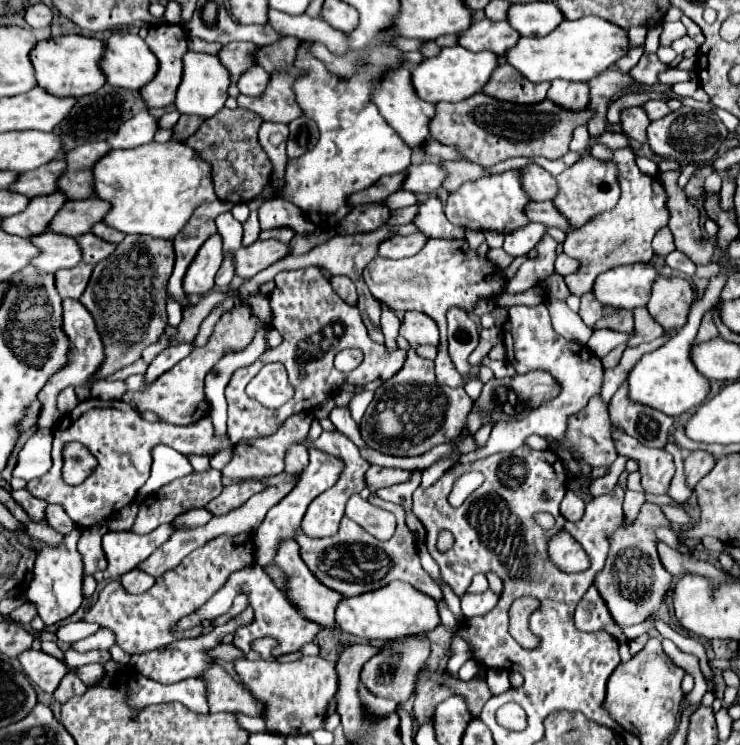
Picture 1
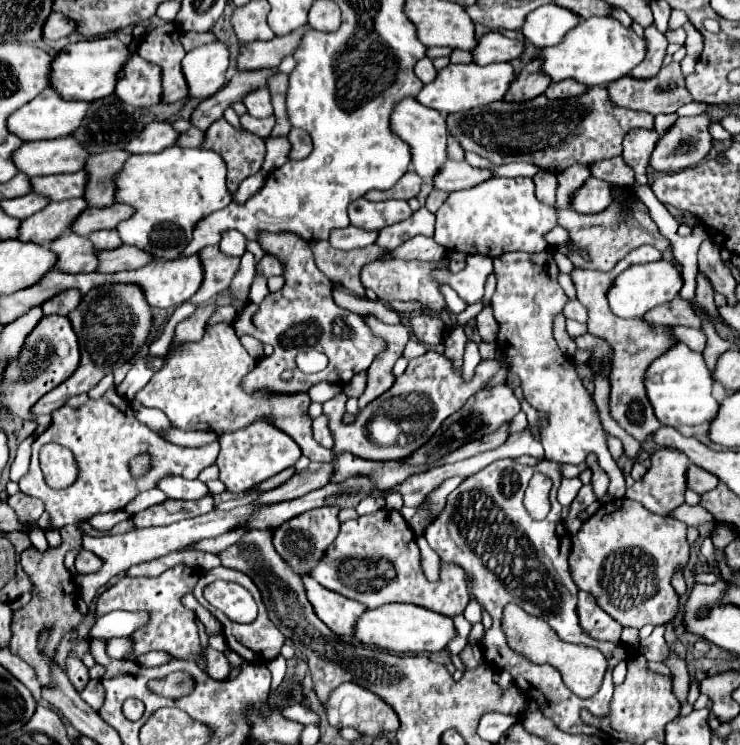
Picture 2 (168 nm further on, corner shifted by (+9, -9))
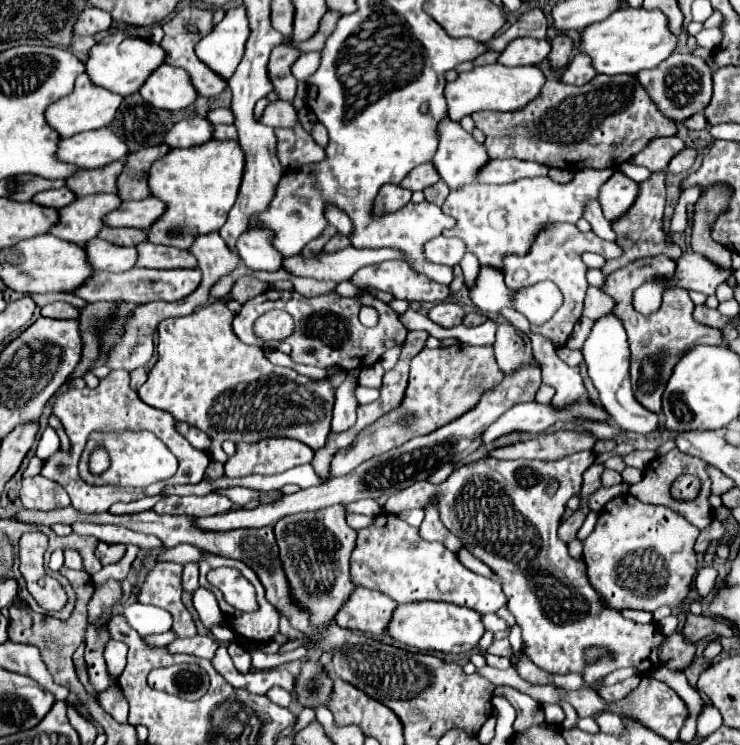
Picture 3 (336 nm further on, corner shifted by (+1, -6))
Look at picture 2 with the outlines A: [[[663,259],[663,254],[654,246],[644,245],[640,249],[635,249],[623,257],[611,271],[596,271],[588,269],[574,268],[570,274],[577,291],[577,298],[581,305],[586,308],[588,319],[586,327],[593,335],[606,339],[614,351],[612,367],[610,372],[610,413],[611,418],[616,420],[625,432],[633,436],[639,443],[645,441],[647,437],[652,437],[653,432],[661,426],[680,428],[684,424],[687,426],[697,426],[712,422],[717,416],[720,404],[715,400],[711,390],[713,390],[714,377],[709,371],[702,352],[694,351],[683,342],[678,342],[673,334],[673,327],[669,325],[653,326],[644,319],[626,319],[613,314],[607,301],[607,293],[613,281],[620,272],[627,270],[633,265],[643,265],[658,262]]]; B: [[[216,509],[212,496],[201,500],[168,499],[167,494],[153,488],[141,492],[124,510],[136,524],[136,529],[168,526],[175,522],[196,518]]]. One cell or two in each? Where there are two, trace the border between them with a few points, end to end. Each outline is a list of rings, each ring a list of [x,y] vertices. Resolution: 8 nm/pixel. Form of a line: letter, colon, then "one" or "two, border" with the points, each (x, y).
A: two, border (678, 344), (659, 355), (648, 366), (643, 379), (654, 415), (662, 425)
B: two, border (167, 500), (151, 504), (132, 517)

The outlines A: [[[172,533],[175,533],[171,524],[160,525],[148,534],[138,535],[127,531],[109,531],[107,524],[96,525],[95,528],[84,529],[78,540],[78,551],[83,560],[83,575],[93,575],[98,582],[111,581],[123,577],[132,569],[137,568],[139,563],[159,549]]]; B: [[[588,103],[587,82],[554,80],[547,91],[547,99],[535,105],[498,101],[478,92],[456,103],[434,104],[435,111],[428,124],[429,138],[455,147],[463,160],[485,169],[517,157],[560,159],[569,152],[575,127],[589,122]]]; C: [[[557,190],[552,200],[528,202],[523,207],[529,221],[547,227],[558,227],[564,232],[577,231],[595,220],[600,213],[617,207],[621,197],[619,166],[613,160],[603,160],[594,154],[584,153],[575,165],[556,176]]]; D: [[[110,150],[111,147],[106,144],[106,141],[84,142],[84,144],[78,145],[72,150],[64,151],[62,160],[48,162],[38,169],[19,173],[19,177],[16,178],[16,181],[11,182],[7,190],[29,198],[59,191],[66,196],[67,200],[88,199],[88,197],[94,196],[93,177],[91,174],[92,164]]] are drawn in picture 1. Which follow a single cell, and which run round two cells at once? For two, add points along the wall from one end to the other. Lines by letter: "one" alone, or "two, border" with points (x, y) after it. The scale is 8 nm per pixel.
A: two, border (108, 529), (100, 539), (106, 565), (94, 575)
B: two, border (547, 98), (566, 111), (575, 112), (586, 107)
C: two, border (551, 200), (554, 208), (571, 229)
D: two, border (61, 160), (64, 162), (64, 167), (56, 179), (56, 188), (58, 190)

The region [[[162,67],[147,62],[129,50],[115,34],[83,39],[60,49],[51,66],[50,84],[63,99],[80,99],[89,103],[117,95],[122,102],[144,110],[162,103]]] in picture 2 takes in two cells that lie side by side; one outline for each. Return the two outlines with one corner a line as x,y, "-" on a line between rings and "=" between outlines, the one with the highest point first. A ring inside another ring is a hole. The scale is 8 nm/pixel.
115,34
83,39
60,49
51,66
50,84
63,99
80,99
89,103
114,94
119,75
134,52
=
133,53
119,75
114,94
122,102
144,110
162,103
162,67

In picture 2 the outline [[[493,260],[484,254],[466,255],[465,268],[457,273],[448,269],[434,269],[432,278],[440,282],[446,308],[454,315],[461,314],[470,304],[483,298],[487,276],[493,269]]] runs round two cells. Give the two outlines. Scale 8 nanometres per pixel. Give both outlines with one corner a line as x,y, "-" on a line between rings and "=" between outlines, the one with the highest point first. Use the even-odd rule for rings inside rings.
484,254
466,255
465,268
457,273
448,269
434,269
432,278
440,284
448,284
466,304
475,304
483,298
487,276
493,269
493,260
=
448,284
439,285
440,294
443,295
446,308
454,315
461,314
468,304
456,294

